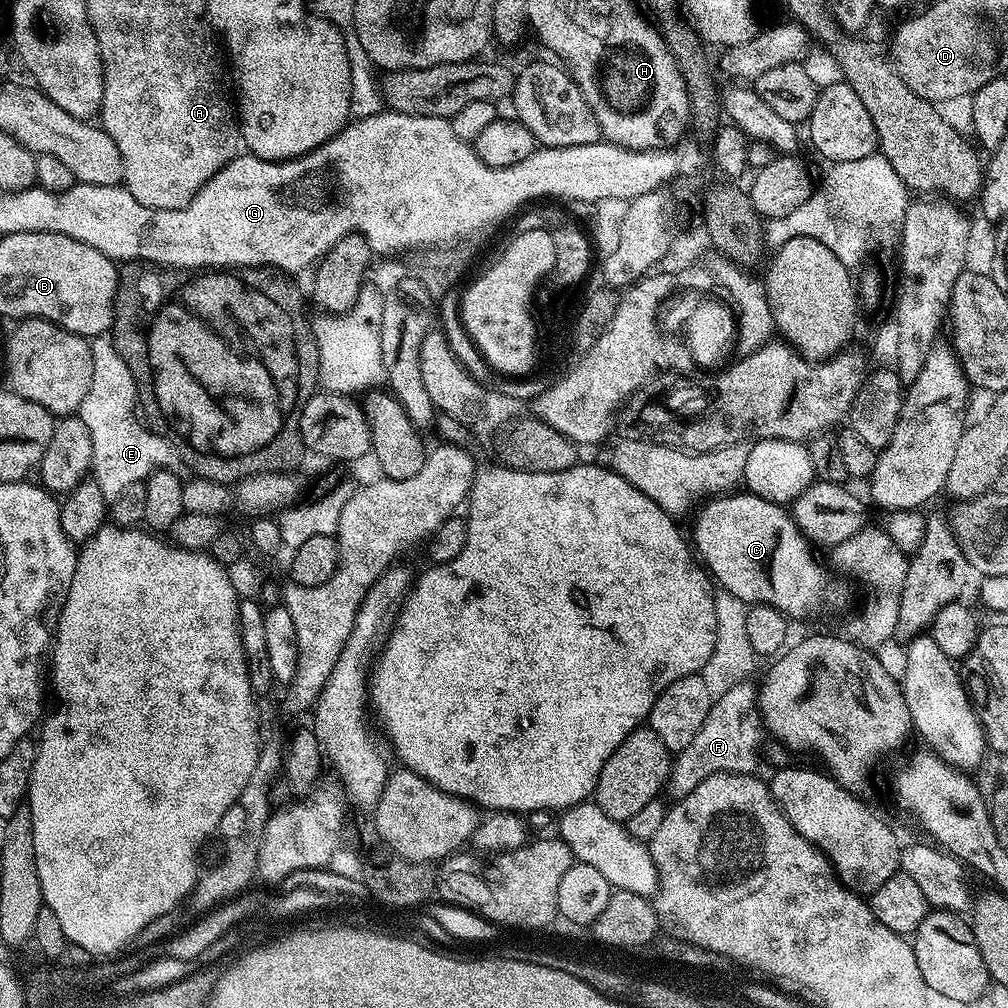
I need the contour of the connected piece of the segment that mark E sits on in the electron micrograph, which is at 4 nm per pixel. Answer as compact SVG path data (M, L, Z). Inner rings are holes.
M105 334L103 336L91 337L90 343L92 345L92 361L94 362L94 378L90 378L90 390L86 390L86 398L80 403L79 417L82 422L86 422L86 430L90 430L90 442L92 443L92 471L90 473L91 479L98 486L98 490L102 490L102 494L105 498L111 498L122 494L122 489L126 486L134 486L134 482L139 480L147 480L153 472L163 469L165 466L167 471L174 472L177 474L184 474L189 471L188 464L180 459L180 453L176 451L176 447L166 439L164 436L159 436L154 431L149 430L147 427L140 428L140 424L136 421L136 412L138 416L138 397L136 394L136 383L134 378L130 374L130 366L126 366L126 362L122 358L122 354L118 354L116 349L116 343L112 341L111 335Z

